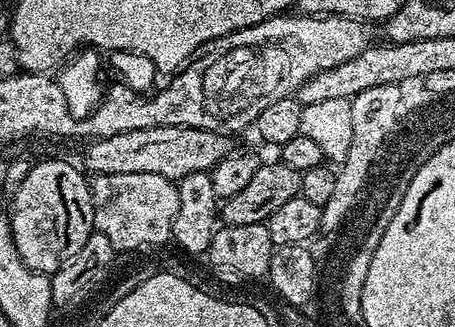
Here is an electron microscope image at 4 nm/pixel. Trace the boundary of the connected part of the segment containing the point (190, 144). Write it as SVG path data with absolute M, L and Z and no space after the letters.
M155 127L154 129L130 129L130 133L118 133L105 139L93 139L84 151L85 172L92 175L110 173L158 173L158 177L178 181L190 173L211 172L218 161L233 154L234 147L223 131L190 129L189 127Z

